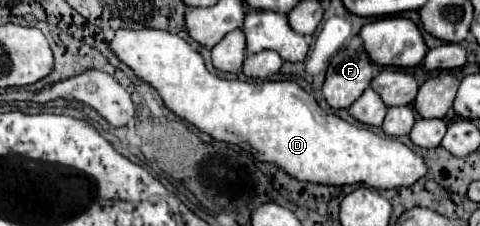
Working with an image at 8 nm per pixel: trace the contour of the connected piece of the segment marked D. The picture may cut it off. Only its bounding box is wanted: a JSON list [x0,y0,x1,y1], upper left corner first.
[108,30,428,190]

